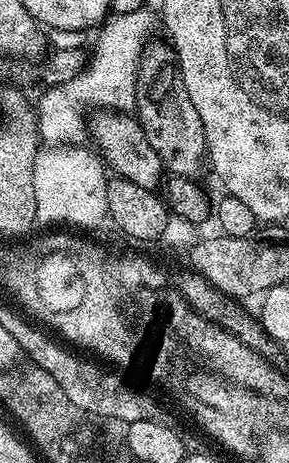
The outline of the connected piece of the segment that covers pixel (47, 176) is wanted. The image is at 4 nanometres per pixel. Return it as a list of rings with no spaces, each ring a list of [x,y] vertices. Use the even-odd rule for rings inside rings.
[[[45,145],[38,150],[33,158],[35,213],[38,224],[53,223],[49,225],[64,225],[69,229],[81,229],[84,223],[101,223],[109,219],[107,171],[102,160],[92,150],[89,152],[87,148],[88,146],[85,145],[60,147]]]

